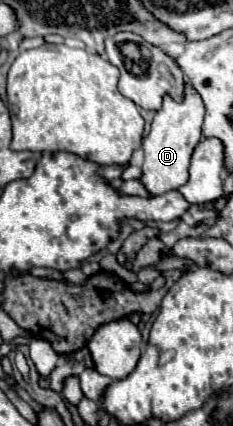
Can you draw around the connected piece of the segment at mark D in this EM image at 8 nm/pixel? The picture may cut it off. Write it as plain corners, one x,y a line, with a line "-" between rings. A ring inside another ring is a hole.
189,82
185,84
185,100
183,102
173,102
173,98
169,98
169,96
163,98
163,108
155,114
151,132
143,138
145,162
141,166
143,174
139,180
151,196
165,194
169,190
177,190
179,186
183,186
187,182
189,158
201,140
203,116
205,116
205,106

